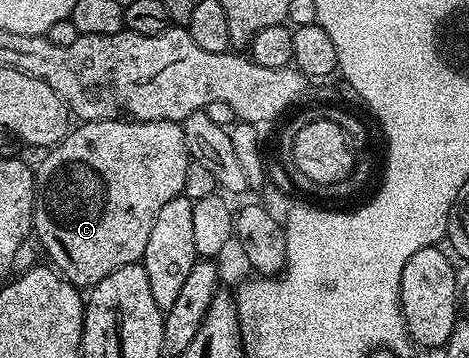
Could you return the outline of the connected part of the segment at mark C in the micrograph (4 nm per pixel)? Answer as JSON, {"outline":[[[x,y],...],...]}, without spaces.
{"outline":[[[117,119],[85,121],[77,126],[59,145],[51,146],[40,166],[35,166],[36,210],[32,212],[32,233],[44,244],[45,251],[56,257],[57,266],[68,264],[69,281],[91,287],[106,279],[110,271],[118,271],[118,267],[143,262],[158,211],[184,192],[190,158],[184,130],[174,121]]]}

